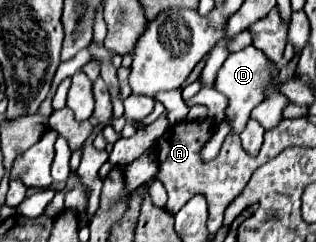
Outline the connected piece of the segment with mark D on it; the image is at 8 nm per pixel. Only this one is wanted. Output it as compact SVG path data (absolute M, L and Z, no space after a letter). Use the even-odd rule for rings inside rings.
M250 45L238 53L230 53L228 59L224 61L224 65L220 67L220 71L216 73L214 89L224 93L230 99L226 119L232 121L234 133L240 133L240 129L244 129L244 125L250 117L250 111L262 101L264 89L270 85L274 71L276 71L276 65L272 65L272 61L264 59L264 53L260 53L258 49L252 49L252 45Z

